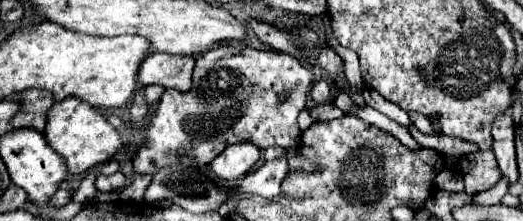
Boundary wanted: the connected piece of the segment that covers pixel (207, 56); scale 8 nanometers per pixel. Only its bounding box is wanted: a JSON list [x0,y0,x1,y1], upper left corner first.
[133,45,313,175]

